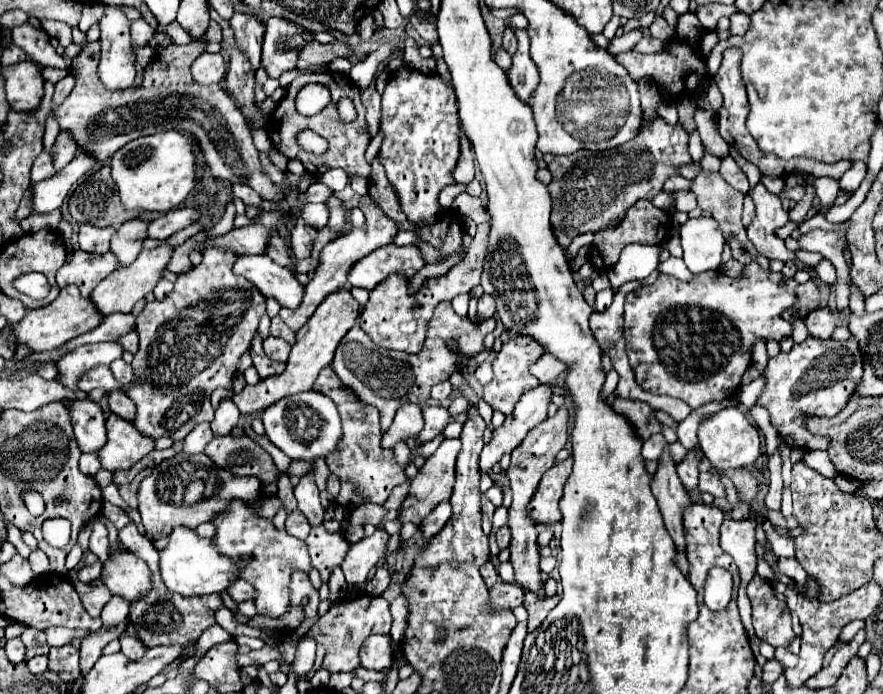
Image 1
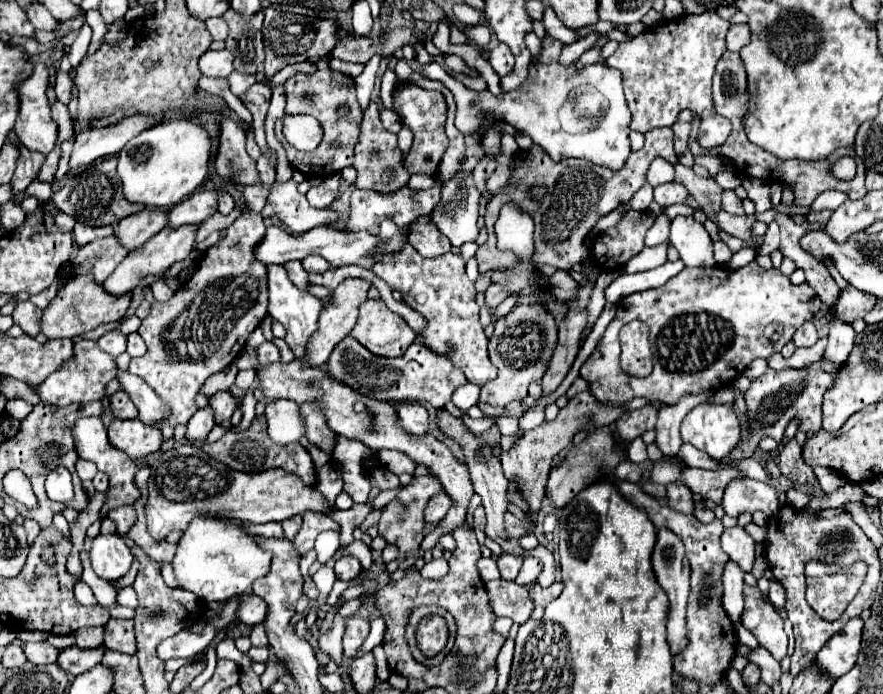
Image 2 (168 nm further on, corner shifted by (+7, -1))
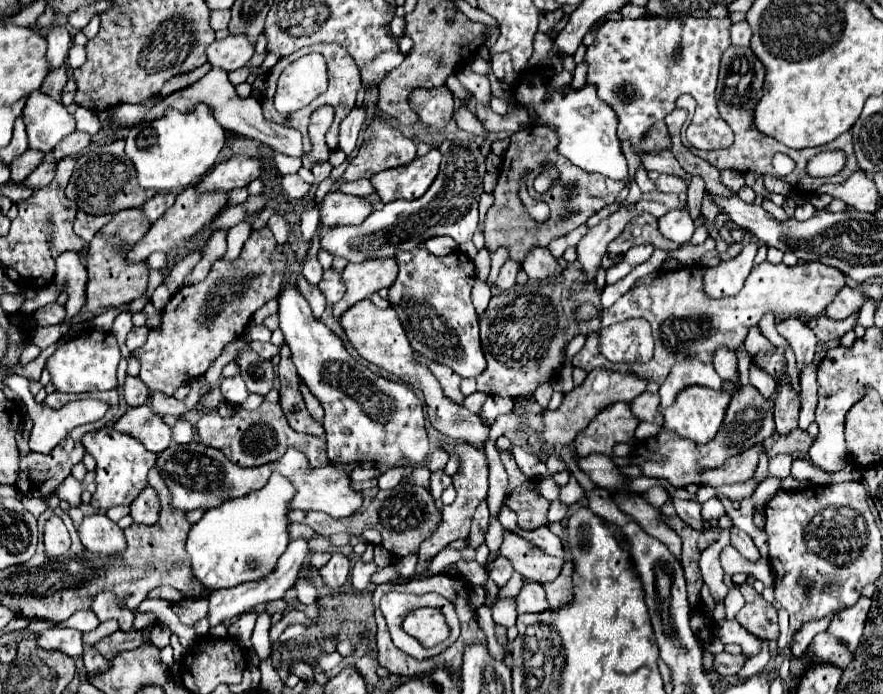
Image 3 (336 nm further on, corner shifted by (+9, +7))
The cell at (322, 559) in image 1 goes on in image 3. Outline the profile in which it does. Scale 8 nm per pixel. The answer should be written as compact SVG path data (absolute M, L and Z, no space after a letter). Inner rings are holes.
M299 579L290 589L290 592L288 593L287 591L284 600L289 599L289 594L294 594L296 599L304 605L315 603L317 598L317 591L315 591L315 587L311 585L311 579Z

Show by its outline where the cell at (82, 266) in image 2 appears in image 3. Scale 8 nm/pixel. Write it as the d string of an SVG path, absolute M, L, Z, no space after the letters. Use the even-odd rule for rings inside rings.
M125 209L119 211L117 215L113 215L113 221L109 225L105 225L99 235L109 237L109 235L121 235L127 245L135 245L147 231L149 231L151 223L149 219L145 219L141 215L141 209Z

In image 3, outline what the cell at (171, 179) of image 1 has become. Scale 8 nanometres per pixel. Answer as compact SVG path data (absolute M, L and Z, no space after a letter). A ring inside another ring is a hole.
M197 103L189 111L179 111L179 109L165 109L163 119L153 119L149 123L139 123L137 127L131 127L127 133L127 147L125 153L133 161L137 173L139 173L139 185L145 189L155 189L155 191L181 191L189 185L195 185L217 161L217 155L225 147L225 129L213 119L213 113L209 105Z

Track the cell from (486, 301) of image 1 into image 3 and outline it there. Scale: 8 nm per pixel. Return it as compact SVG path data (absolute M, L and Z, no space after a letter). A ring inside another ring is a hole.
M507 259L499 271L499 277L497 277L497 289L499 291L505 291L505 289L511 289L515 285L515 279L517 279L517 273L519 273L519 263L515 259Z

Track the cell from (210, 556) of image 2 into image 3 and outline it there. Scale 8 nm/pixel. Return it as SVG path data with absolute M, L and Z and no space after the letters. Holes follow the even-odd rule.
M275 471L263 489L207 509L187 539L195 577L209 589L229 589L269 575L291 541L287 513L293 495L293 485Z

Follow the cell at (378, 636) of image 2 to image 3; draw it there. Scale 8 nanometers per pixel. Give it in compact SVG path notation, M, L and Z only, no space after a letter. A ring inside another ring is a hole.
M321 653L319 657L317 657L317 667L321 669L321 671L331 671L333 667L337 667L339 663L343 661L343 657L339 655L339 653L331 653L331 655L325 655L325 653Z

